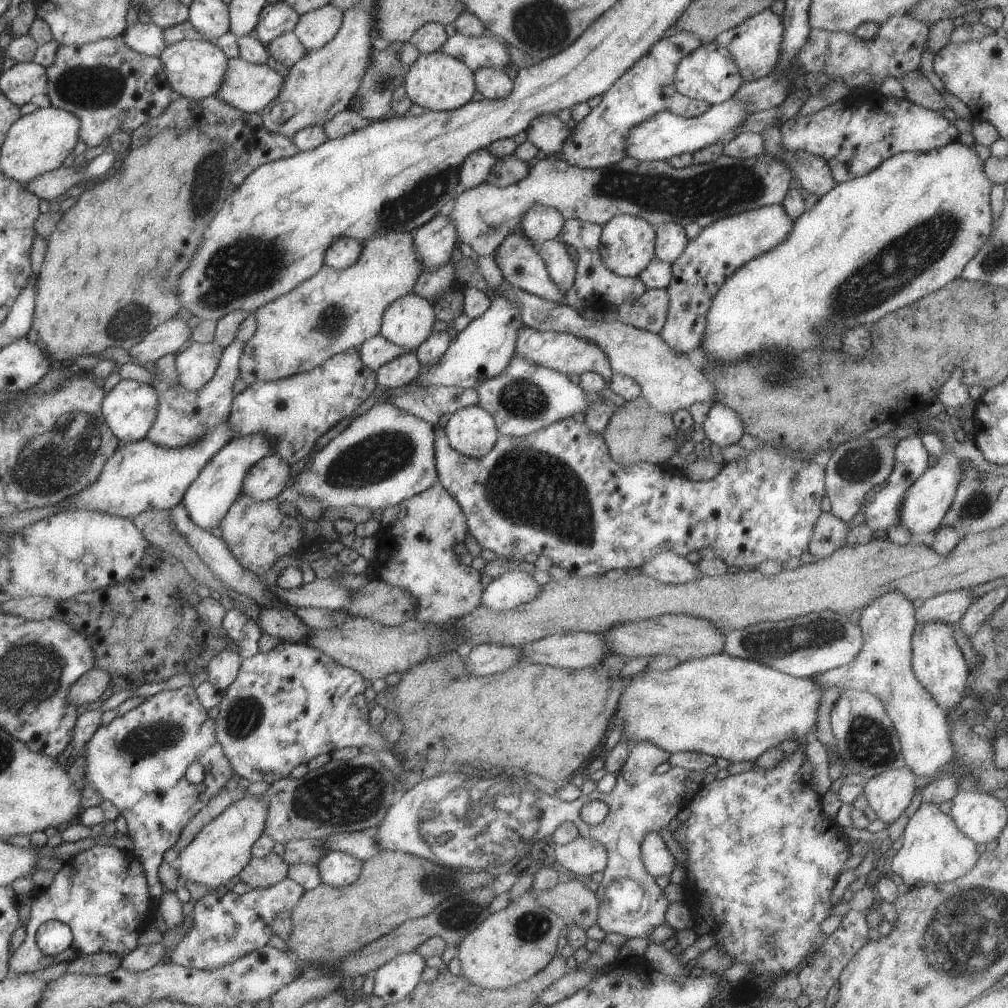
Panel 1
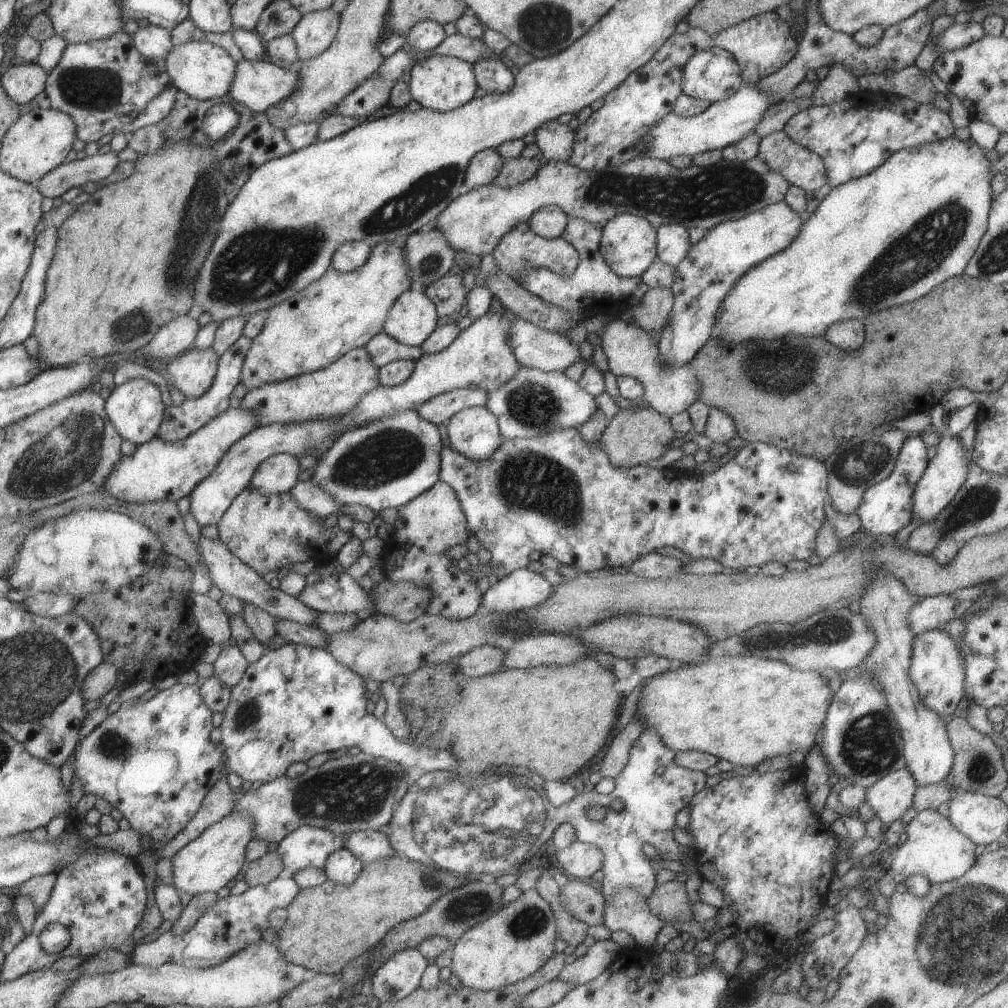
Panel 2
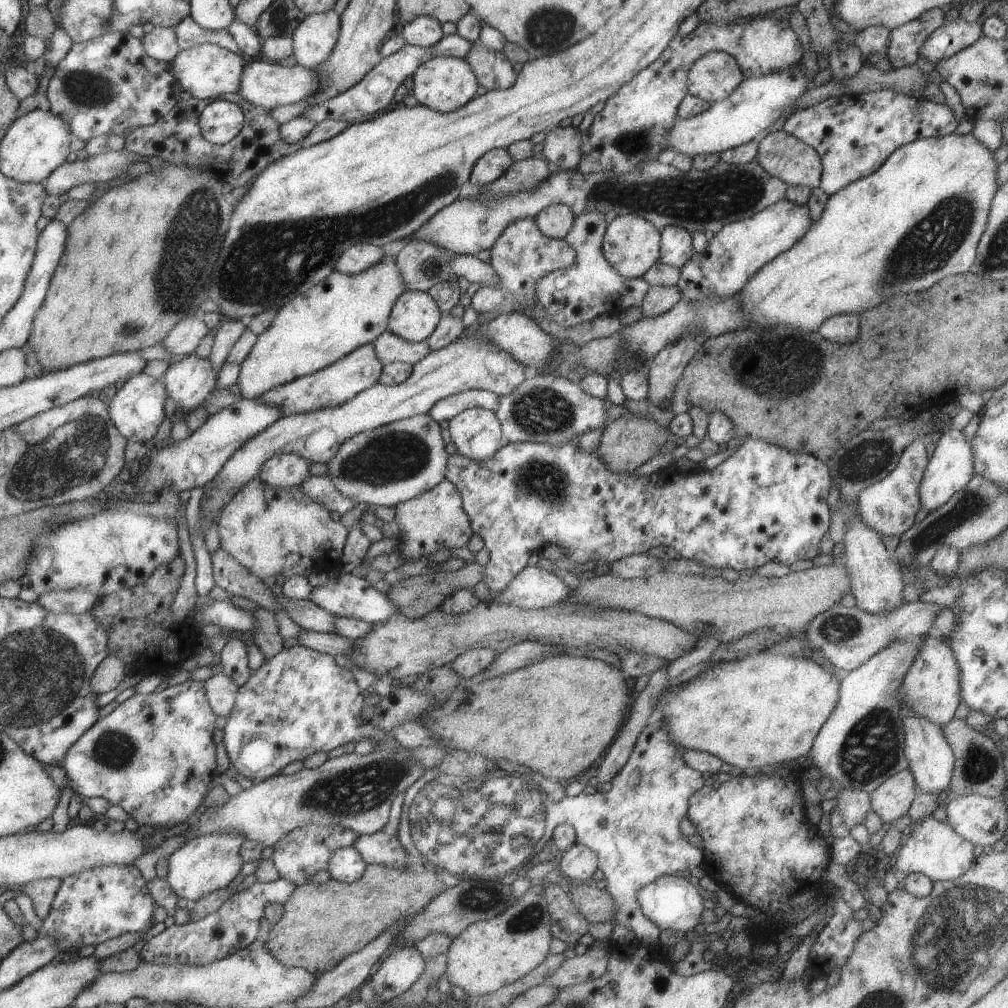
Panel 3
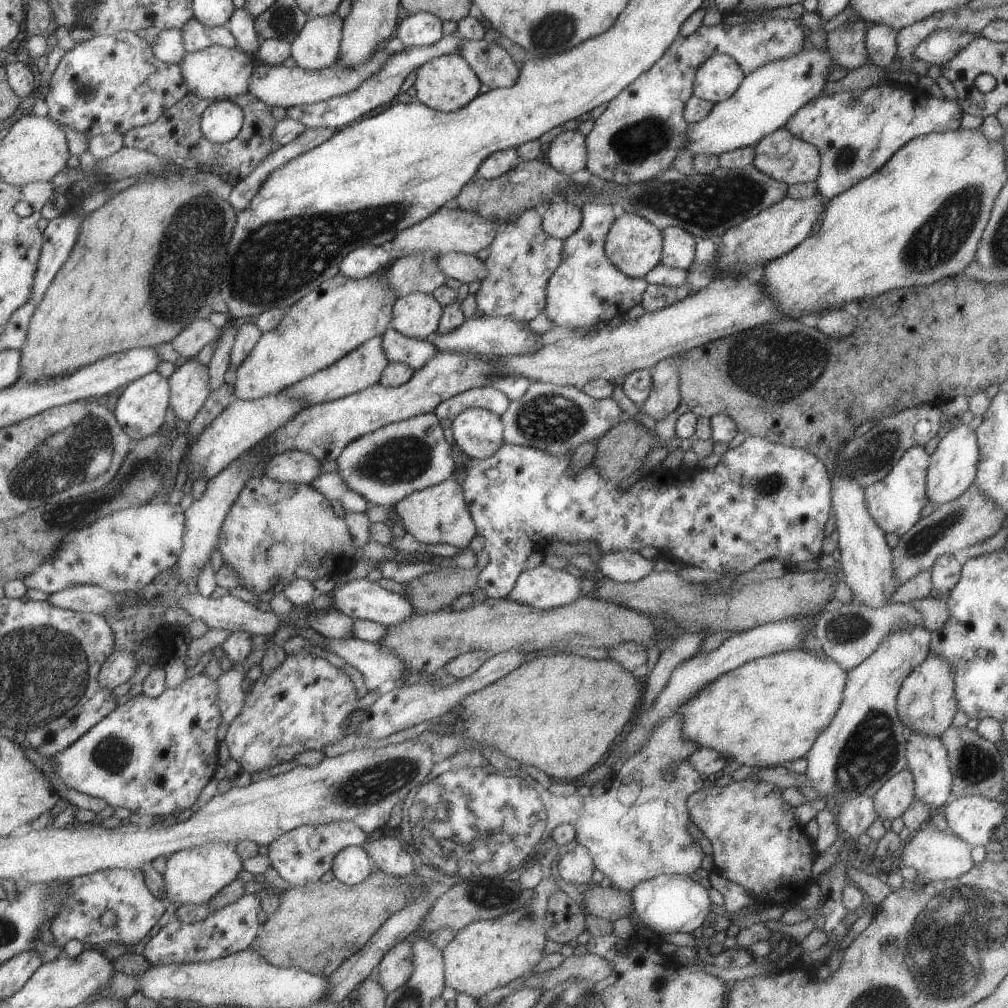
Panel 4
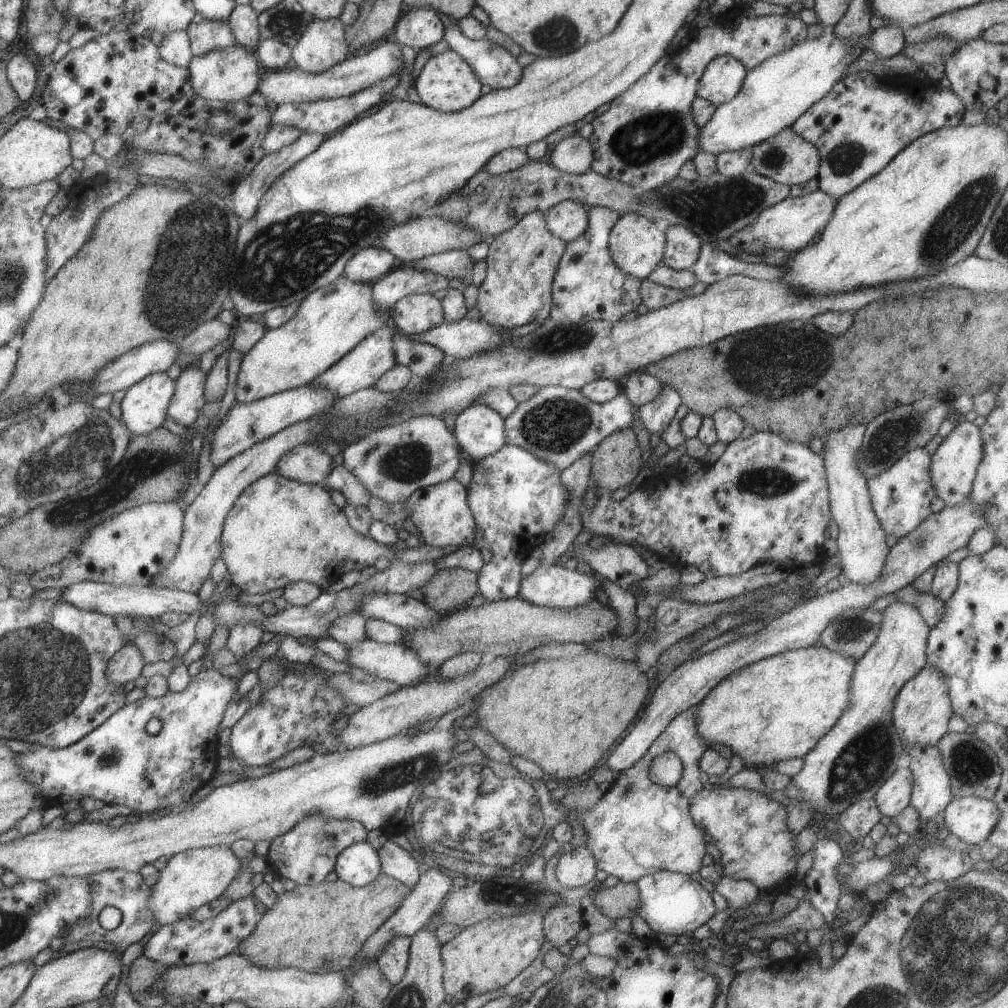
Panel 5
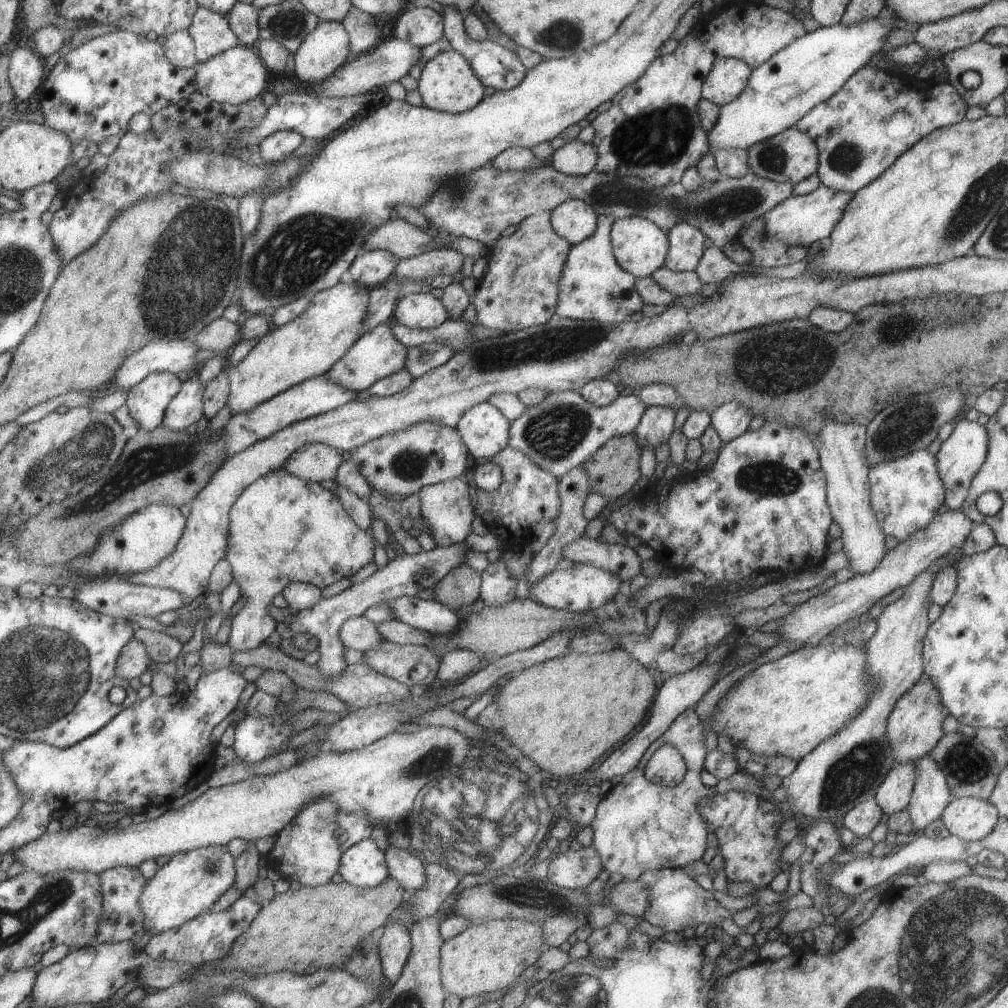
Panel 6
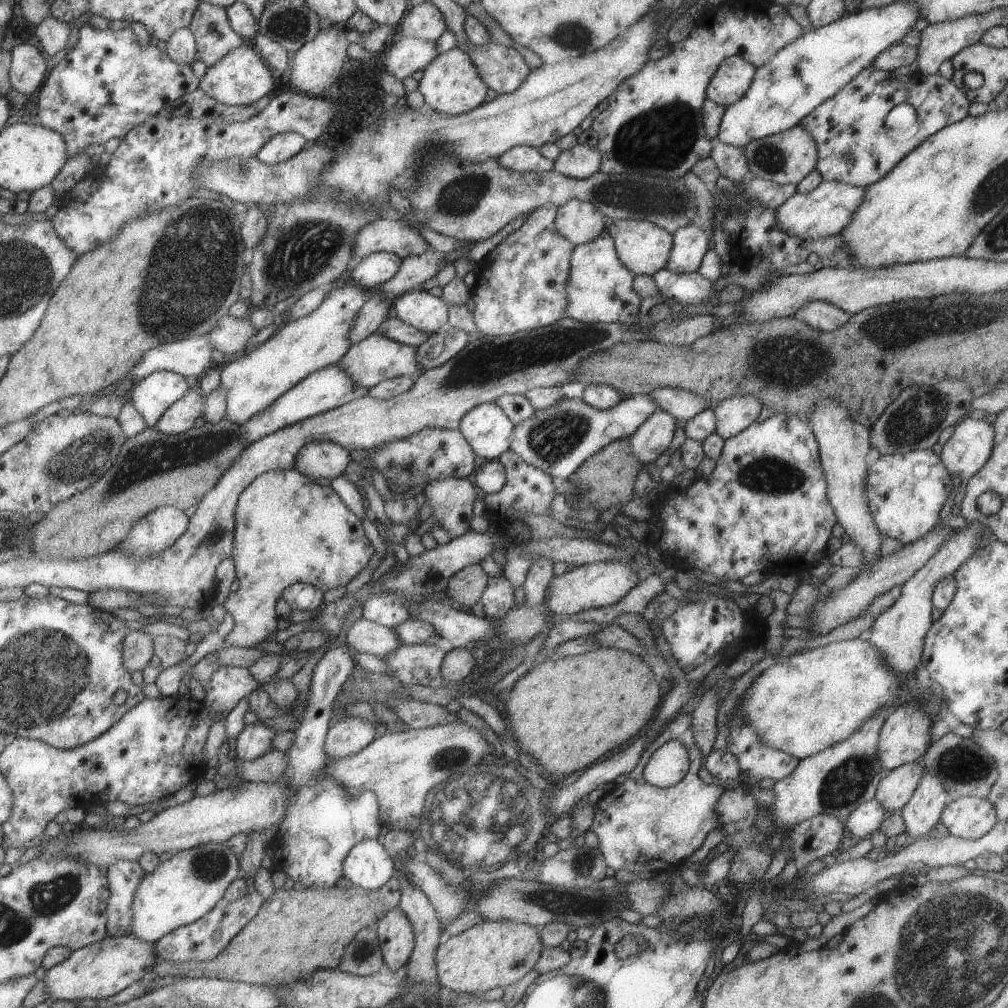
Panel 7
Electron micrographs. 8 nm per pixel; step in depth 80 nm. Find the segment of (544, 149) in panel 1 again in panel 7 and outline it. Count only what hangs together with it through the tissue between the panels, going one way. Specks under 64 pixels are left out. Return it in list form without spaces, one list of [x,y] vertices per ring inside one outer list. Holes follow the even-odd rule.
[[[576,143],[559,153],[552,162],[553,170],[566,177],[584,179],[598,171],[601,155],[592,146]]]

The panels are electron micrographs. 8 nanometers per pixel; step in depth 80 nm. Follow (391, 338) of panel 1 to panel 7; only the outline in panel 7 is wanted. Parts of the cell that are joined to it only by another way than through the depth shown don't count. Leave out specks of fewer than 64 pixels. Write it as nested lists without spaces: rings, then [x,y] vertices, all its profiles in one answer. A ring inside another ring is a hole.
[[[423,289],[404,292],[391,302],[393,316],[402,320],[405,324],[411,325],[417,330],[436,333],[447,326],[448,306],[442,297],[435,297]]]

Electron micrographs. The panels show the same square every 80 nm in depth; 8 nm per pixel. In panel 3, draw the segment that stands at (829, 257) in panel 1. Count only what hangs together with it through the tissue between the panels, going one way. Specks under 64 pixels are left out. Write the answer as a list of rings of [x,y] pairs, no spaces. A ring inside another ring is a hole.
[[[955,131],[942,137],[919,139],[897,147],[891,154],[887,155],[883,164],[875,172],[851,181],[830,194],[819,219],[808,226],[807,232],[789,250],[772,258],[747,279],[742,289],[734,295],[734,298],[738,299],[744,320],[747,320],[745,324],[749,328],[753,328],[753,326],[759,326],[759,328],[793,326],[793,328],[803,330],[803,332],[814,333],[818,332],[822,322],[829,317],[840,314],[859,314],[861,311],[879,306],[883,301],[893,297],[897,298],[905,293],[926,291],[942,278],[969,272],[973,266],[978,240],[985,230],[991,199],[999,188],[995,185],[995,172],[997,172],[998,165],[993,161],[992,154],[983,144],[977,142],[971,133],[960,135]]]

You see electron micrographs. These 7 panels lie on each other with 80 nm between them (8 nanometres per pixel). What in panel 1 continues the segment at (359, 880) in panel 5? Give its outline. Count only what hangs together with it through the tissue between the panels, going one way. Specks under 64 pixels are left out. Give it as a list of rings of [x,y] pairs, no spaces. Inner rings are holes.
[[[329,851],[317,862],[320,882],[330,887],[344,887],[356,881],[362,869],[362,861],[350,854]]]

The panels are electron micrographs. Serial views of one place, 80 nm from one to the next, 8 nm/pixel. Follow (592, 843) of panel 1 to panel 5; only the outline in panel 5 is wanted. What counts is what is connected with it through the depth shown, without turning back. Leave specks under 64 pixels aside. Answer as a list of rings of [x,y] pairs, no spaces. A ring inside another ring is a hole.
[[[576,847],[562,854],[555,866],[555,878],[561,886],[568,888],[583,886],[593,880],[596,866],[591,851],[585,847]]]

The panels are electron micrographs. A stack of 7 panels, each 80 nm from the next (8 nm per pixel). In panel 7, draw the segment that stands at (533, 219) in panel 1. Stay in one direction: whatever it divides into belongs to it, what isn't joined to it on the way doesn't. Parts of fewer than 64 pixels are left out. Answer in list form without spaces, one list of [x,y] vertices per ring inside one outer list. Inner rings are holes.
[[[569,199],[557,207],[554,227],[572,245],[580,245],[603,233],[605,220],[591,203]]]

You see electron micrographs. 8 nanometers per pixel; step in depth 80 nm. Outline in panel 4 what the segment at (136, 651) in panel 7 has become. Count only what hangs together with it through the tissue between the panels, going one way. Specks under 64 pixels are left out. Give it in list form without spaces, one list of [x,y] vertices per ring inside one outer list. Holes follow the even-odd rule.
[[[113,651],[100,666],[96,681],[100,687],[111,690],[132,676],[139,663],[136,655],[127,651]]]

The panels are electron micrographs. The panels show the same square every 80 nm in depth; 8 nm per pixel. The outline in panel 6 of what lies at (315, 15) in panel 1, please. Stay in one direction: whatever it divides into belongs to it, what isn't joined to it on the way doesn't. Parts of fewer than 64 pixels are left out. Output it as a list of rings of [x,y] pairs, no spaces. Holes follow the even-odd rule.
[[[318,22],[309,34],[301,41],[295,52],[291,53],[294,60],[294,71],[292,76],[304,83],[312,83],[322,78],[327,78],[334,70],[341,67],[350,59],[350,40],[345,32],[345,27],[339,22]]]

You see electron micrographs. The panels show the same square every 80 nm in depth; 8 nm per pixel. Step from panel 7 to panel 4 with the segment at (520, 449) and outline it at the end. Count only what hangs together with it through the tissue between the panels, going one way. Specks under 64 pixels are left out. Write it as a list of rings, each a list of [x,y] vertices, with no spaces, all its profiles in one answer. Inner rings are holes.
[[[528,380],[528,387],[521,397],[508,401],[506,411],[498,417],[501,419],[503,430],[502,439],[505,443],[533,447],[547,451],[555,457],[567,455],[569,458],[573,448],[582,442],[598,439],[616,422],[621,421],[622,408],[613,399],[594,399],[587,396],[581,389],[571,385],[556,385],[548,382]]]

